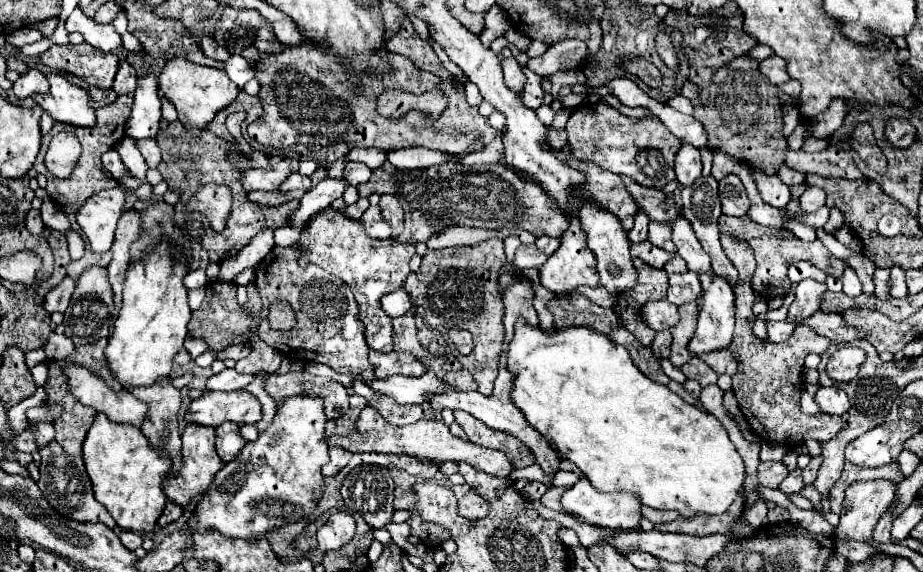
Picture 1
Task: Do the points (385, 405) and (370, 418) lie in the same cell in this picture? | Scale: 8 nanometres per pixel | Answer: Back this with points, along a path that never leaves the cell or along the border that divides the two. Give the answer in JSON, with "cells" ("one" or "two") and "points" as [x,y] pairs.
{"cells":"two","points":[[368,405],[375,407],[385,417],[385,420],[388,420],[389,424],[393,426],[408,426],[416,424],[422,419],[442,421]]}

